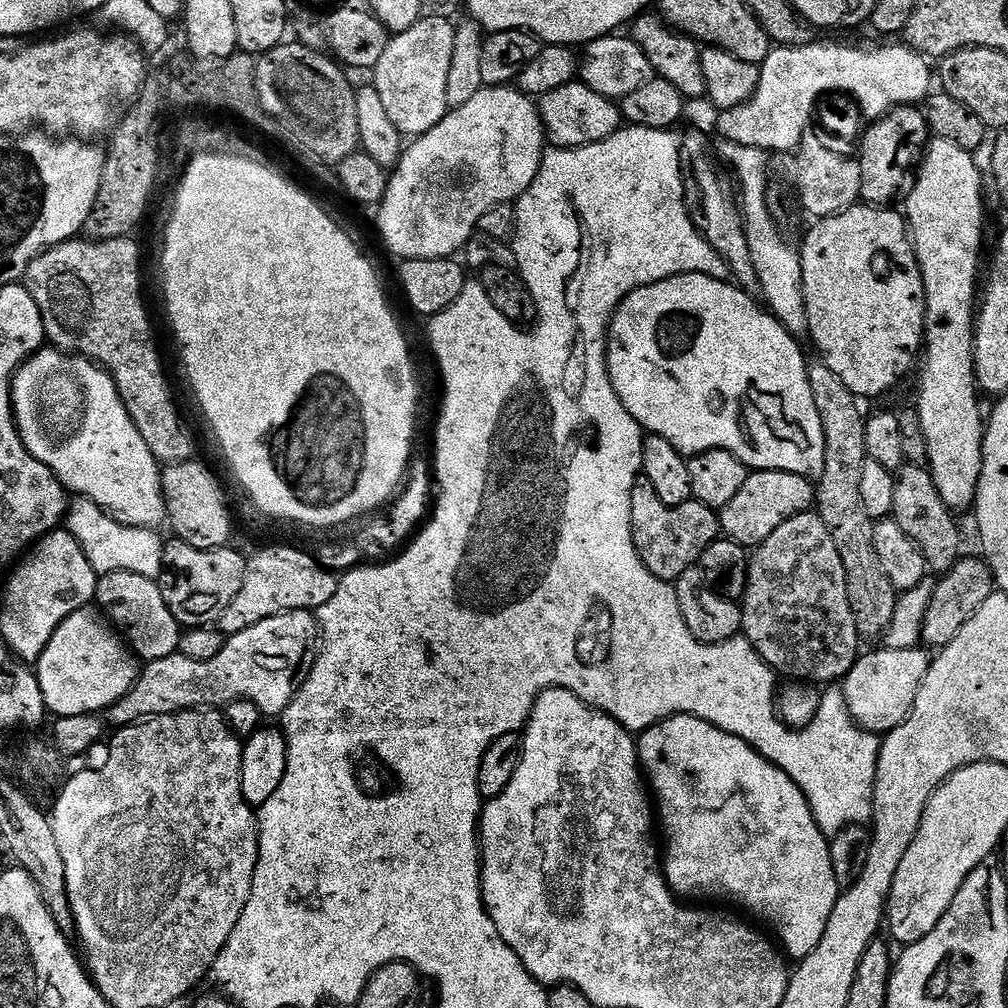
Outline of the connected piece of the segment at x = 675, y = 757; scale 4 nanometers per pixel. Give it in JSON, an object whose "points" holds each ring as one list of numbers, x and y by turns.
{"points":[[671,716,669,720,659,720,644,732,639,733,640,767,650,785,655,807,658,809,658,824,664,827,662,836,662,867,668,887,677,897,709,896,712,900,733,900,740,908,753,912,760,920,765,920,776,931,775,939,779,947,796,962,814,954,814,946,822,942,822,934,826,934,826,922,830,922,830,914,834,914,834,906,838,902,842,889,835,881,834,866,831,865,831,846,829,837,818,830,818,822,814,822,814,814,810,810,810,802,802,790,776,764,772,764,762,754,758,754,742,738,734,734,726,734,726,730,718,730,710,722,697,716]]}

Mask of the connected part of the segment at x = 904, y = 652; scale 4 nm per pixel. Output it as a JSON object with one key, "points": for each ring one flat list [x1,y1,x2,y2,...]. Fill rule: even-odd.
{"points":[[880,646,877,652,866,652,842,680,846,706,857,726,873,733,887,734,902,726,902,722,906,722,906,718,915,710,918,690,933,657,920,646,908,649]]}

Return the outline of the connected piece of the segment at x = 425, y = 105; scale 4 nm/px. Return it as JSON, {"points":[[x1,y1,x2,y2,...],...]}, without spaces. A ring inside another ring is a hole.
{"points":[[421,18,410,30,395,33,382,58,378,58,374,86,390,122,398,126,401,136,415,138,426,134,450,110,446,102,446,78,450,75,450,60,454,58,455,33,452,20]]}

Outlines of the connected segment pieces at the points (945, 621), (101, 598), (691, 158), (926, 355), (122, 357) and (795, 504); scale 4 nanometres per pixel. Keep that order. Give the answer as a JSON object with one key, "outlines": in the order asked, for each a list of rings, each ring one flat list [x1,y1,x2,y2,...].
{"outlines":[[[979,555,967,556,957,560,951,570,935,581,933,597,930,598,921,630,921,641,929,649,939,650,954,642,958,630,966,626,974,610,978,610,978,606,982,606,982,602,986,602,986,598,990,598,990,594,997,591,996,579,992,576,992,567,988,565,988,561]],[[106,572,96,581,95,603,99,611,110,621,113,628,120,633,129,648,141,661,151,662,167,656,177,655,182,635,182,625,176,621,174,614,166,606,162,598,162,590,156,580,142,578,142,574,133,572]],[[692,128,680,136,680,172,684,175,684,205,688,207,688,217,726,262,731,279,744,291,759,293,758,273,747,248,740,190,733,173,717,155,717,145,706,133]],[[929,139,924,150,924,161,916,173,916,185,906,201,906,219,916,248,916,263,922,270,926,318,924,319,924,345,922,364,924,373,920,376,920,404,918,411,922,430,926,434,928,463,926,465,942,494,942,502,954,514,961,514,976,503,976,491,980,471,984,465,985,417,980,417,980,400,976,387,976,358,974,355,974,317,978,312,978,284,976,275,980,272,980,251,984,248,984,184,980,181,977,157,954,146,954,142]],[[123,236,117,240,93,240,77,238,59,244,43,252,34,262,30,262,26,286,38,302,42,314,44,335,47,343,59,352,85,356,95,364,105,368,118,386,118,394,134,422,138,434,146,438,161,465,181,464,183,460,193,459,192,436,184,429,176,404,172,401,172,388,164,377,164,364,152,337,152,324,140,297,140,248,135,239]],[[786,470,749,471,742,490,726,506,719,509,720,530,727,539,738,542,745,550,755,550,782,522,790,522,803,512,813,511,816,489,813,481,802,474,790,474]]]}

